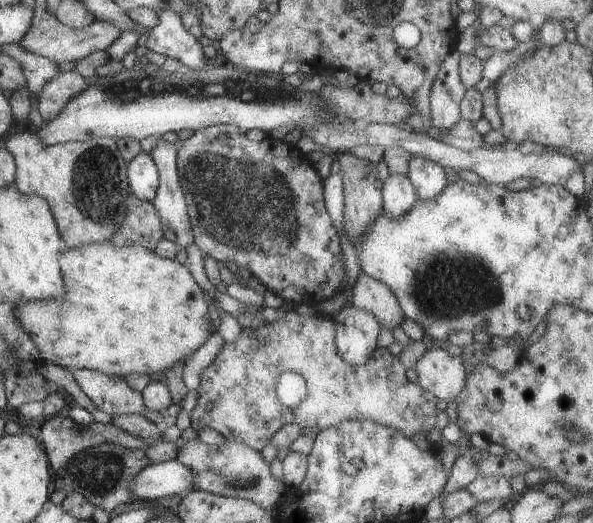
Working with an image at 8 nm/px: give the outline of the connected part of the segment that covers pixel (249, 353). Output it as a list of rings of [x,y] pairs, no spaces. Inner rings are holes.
[[[294,309],[282,313],[276,321],[242,328],[242,333],[238,337],[223,343],[214,361],[200,375],[200,384],[196,389],[198,399],[195,409],[190,413],[192,430],[197,432],[204,427],[211,428],[226,441],[248,445],[252,451],[258,453],[270,442],[275,432],[288,424],[298,425],[300,428],[317,427],[320,431],[342,421],[369,420],[376,425],[396,429],[408,439],[415,433],[426,437],[435,427],[437,399],[407,379],[407,370],[402,366],[399,357],[394,356],[387,348],[375,348],[370,359],[362,365],[352,367],[344,363],[342,357],[336,353],[334,330],[335,325],[330,317],[318,313],[311,317],[302,317]],[[282,371],[298,373],[304,377],[306,383],[305,399],[292,409],[281,407],[274,395],[274,381]]]

